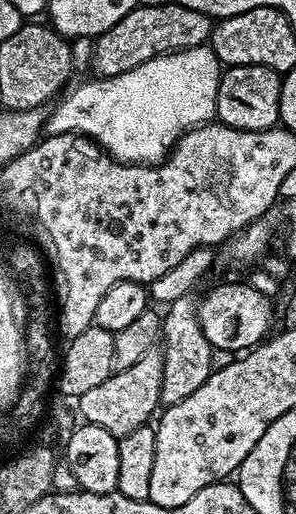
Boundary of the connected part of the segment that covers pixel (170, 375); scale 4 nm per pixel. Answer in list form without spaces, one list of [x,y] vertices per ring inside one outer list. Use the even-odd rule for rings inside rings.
[[[176,296],[167,313],[162,314],[163,336],[162,340],[167,341],[167,349],[163,354],[163,375],[161,381],[162,404],[164,406],[181,403],[181,399],[189,399],[201,383],[205,383],[212,375],[213,353],[209,339],[203,330],[199,318],[199,301],[191,297]]]

